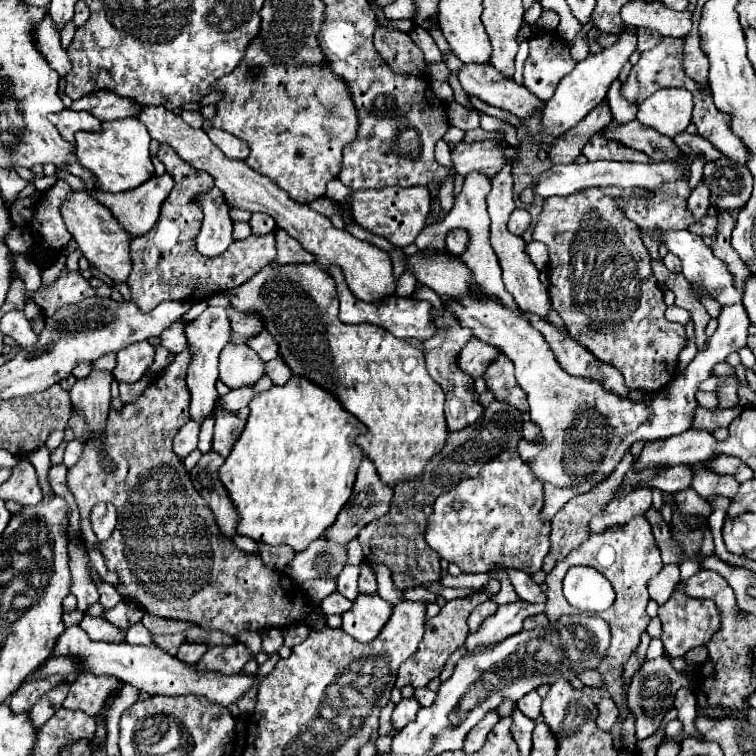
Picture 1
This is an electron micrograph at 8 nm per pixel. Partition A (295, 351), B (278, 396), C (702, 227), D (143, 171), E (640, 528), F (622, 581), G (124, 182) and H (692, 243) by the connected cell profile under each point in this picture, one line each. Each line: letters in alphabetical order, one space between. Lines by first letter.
A
B
C
D G
E F
H

